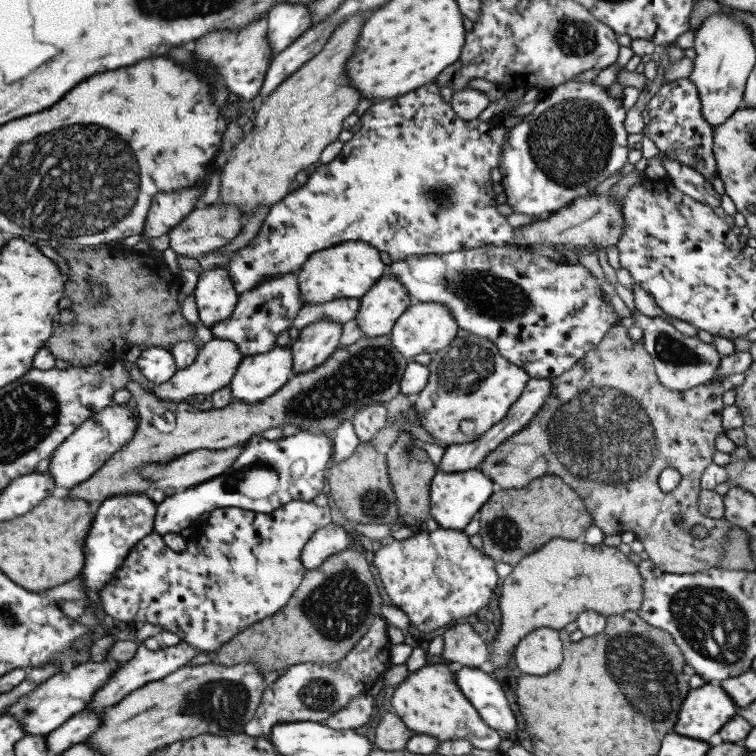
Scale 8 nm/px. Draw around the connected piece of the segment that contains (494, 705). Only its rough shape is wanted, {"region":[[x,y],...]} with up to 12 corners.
{"region":[[466,666],[455,681],[490,728],[516,730],[494,674]]}

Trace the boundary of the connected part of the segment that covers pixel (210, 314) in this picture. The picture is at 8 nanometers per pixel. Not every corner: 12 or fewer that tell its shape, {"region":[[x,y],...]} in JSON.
{"region":[[229,270],[201,272],[193,292],[199,322],[210,329],[234,312]]}

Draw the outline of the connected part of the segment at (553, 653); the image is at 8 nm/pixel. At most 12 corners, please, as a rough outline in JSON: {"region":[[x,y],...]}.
{"region":[[537,628],[515,646],[522,674],[544,676],[562,664],[559,630]]}

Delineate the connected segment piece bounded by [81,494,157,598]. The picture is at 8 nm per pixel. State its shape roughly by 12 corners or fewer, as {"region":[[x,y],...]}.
{"region":[[145,494],[103,500],[84,542],[89,597],[154,532]]}

